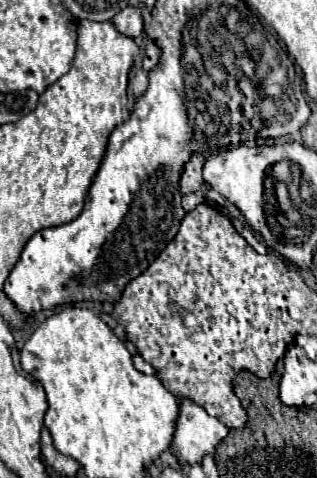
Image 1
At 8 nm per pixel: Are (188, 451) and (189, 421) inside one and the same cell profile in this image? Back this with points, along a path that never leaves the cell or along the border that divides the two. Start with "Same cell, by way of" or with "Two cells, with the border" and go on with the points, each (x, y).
Same cell, by way of (188, 436)

